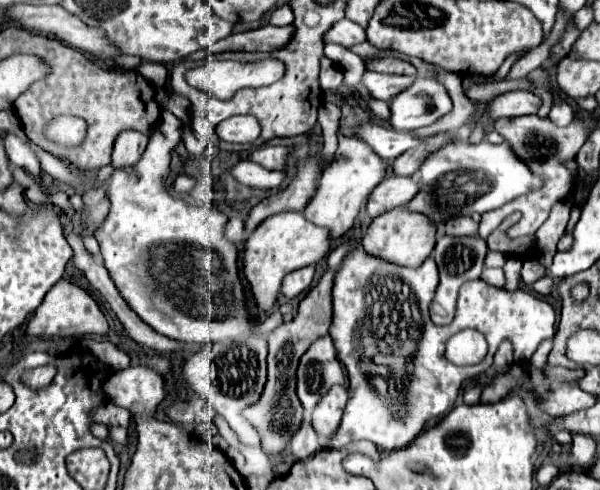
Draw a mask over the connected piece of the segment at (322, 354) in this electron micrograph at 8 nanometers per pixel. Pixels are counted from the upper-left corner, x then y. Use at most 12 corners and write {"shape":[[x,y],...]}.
{"shape":[[330,335],[302,355],[296,393],[306,413],[346,375]]}

